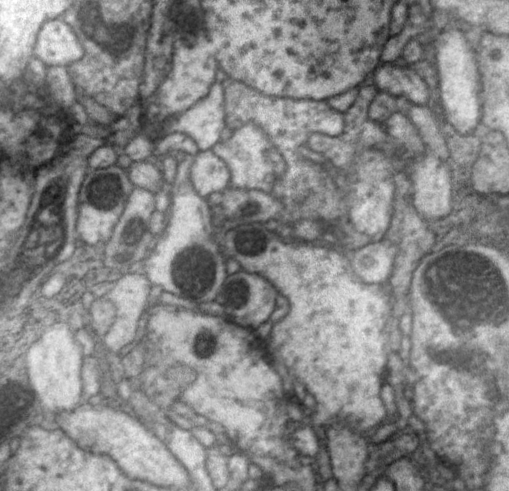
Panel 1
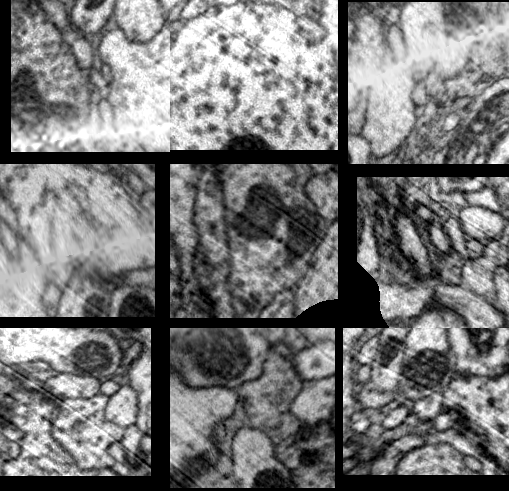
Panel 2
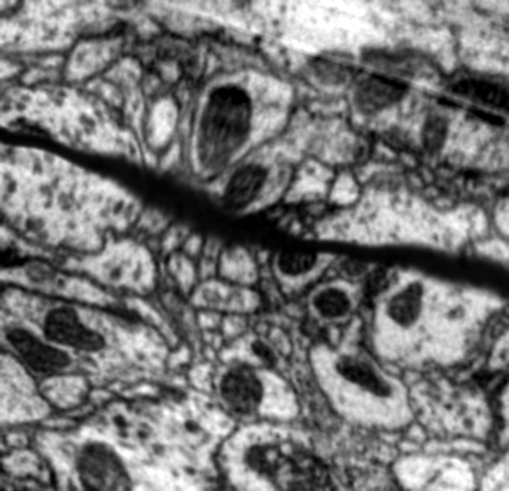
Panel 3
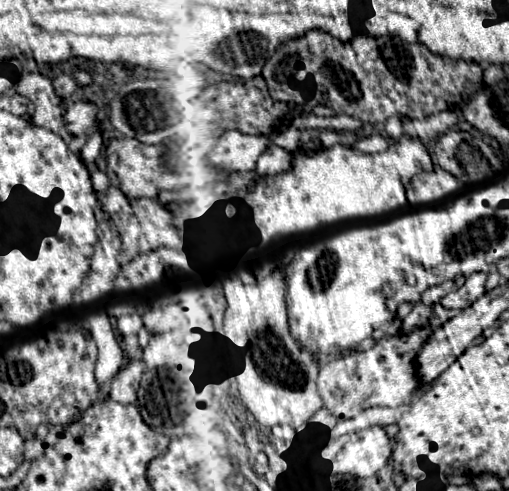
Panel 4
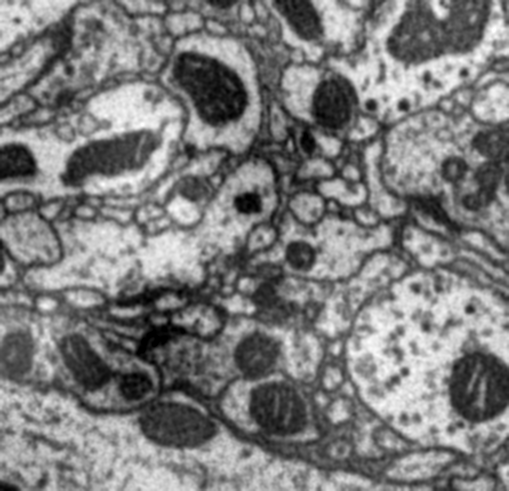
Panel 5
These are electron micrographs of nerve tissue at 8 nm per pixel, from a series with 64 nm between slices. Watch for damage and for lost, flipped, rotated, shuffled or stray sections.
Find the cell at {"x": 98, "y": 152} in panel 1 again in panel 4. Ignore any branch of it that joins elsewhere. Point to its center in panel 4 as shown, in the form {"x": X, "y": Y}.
{"x": 125, "y": 385}

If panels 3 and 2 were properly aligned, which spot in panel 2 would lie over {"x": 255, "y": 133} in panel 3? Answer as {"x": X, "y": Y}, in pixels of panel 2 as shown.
{"x": 275, "y": 463}

